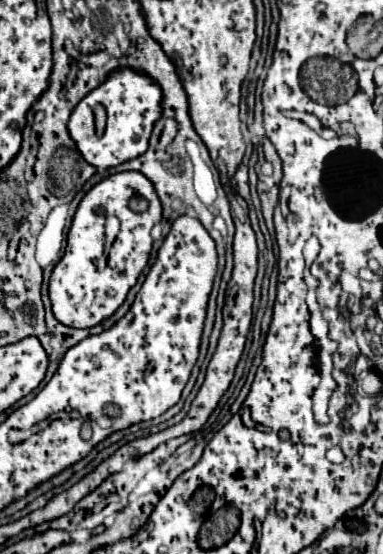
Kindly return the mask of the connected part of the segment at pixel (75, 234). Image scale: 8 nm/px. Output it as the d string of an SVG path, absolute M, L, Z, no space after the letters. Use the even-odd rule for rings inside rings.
M120 171L120 173L108 175L104 181L96 183L84 195L84 199L80 201L80 205L76 209L72 227L68 231L68 241L66 241L68 245L66 245L64 257L56 263L50 277L48 294L56 319L68 327L86 329L86 327L94 327L94 325L102 323L106 317L110 317L124 303L128 291L134 287L142 269L146 267L148 257L150 257L150 249L152 249L150 231L160 219L162 219L162 203L158 199L158 193L156 193L152 181L146 175L142 175L140 171ZM110 213L114 213L122 223L112 247L110 249L84 247L88 243L94 243L96 237L104 237L104 221Z

